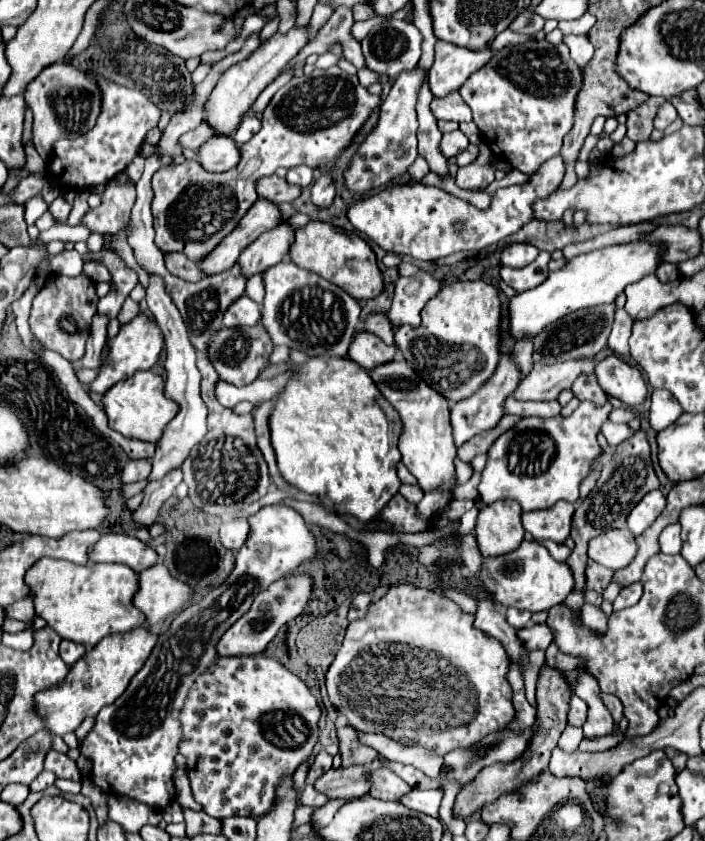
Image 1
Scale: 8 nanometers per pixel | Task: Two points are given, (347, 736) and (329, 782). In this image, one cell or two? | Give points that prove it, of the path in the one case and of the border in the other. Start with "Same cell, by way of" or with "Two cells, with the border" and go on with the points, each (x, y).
Two cells, with the border (342, 767), (346, 768), (354, 765), (367, 765), (377, 758)

